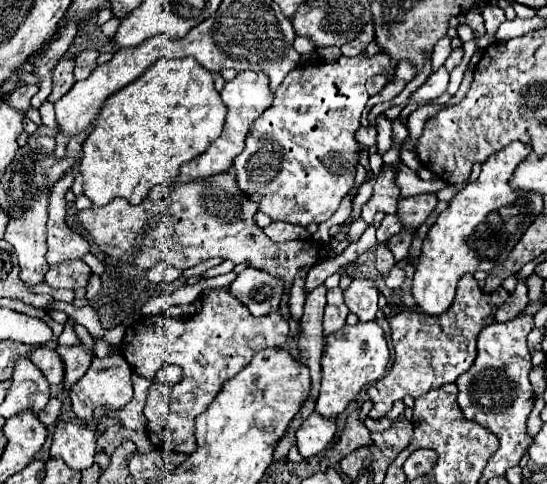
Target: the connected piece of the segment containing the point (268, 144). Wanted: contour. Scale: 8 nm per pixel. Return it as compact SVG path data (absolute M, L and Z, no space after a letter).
M359 53L357 57L341 55L337 61L315 59L311 63L299 63L283 79L275 93L275 103L251 125L245 139L245 149L233 163L239 189L247 193L249 199L255 199L259 209L273 221L287 221L307 227L309 223L327 221L337 211L341 199L353 187L355 169L359 163L361 145L355 139L355 131L361 125L359 119L365 103L369 101L365 81L379 73L393 73L391 57L383 53L373 57Z

